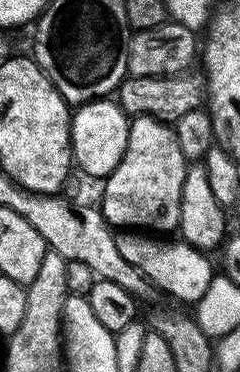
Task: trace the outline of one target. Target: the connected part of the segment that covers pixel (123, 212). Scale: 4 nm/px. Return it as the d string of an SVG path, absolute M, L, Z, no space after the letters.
M134 117L129 123L127 148L123 152L123 160L109 173L108 178L104 179L105 195L102 196L101 202L99 201L101 215L113 228L132 228L137 232L176 231L181 225L181 193L186 169L187 163L173 126L157 118Z

